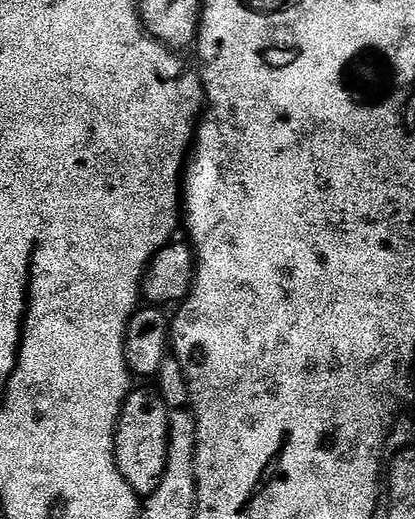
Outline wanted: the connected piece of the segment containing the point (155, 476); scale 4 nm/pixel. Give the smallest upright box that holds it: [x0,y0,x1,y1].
[116,387,169,496]

